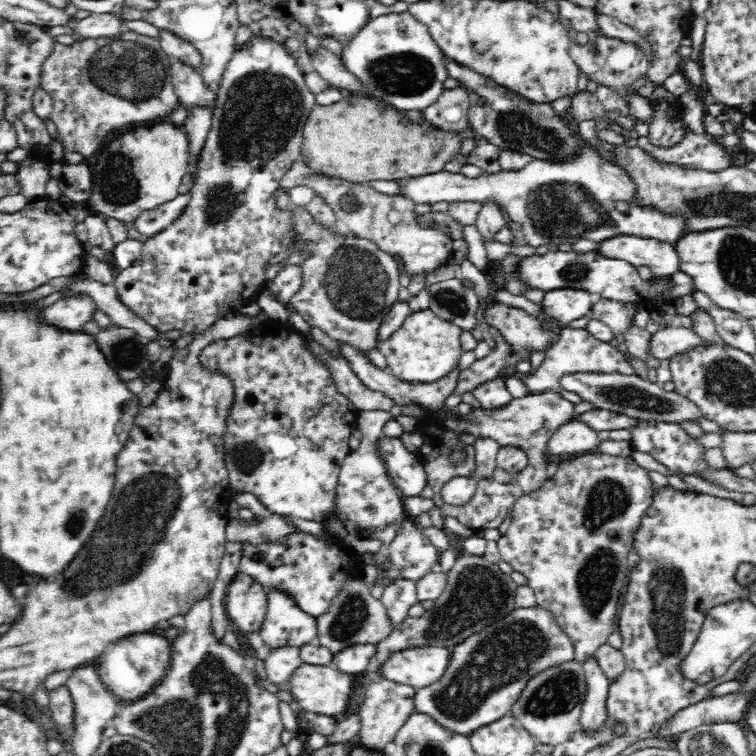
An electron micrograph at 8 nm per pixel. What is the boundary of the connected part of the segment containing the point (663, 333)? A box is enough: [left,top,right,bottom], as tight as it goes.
[651,324,702,360]

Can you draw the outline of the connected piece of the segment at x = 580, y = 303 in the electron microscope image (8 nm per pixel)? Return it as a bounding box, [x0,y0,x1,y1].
[541,289,595,326]

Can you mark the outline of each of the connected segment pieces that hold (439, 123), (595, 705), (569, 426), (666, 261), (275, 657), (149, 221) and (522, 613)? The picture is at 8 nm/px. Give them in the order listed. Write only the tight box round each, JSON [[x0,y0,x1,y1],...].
[[422,87,472,132],[580,658,611,733],[545,422,599,461],[597,234,680,277],[263,647,303,686],[135,190,191,238],[414,605,574,737]]

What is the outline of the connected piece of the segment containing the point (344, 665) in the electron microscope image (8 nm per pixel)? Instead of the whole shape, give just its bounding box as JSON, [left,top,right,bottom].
[333,645,376,676]

